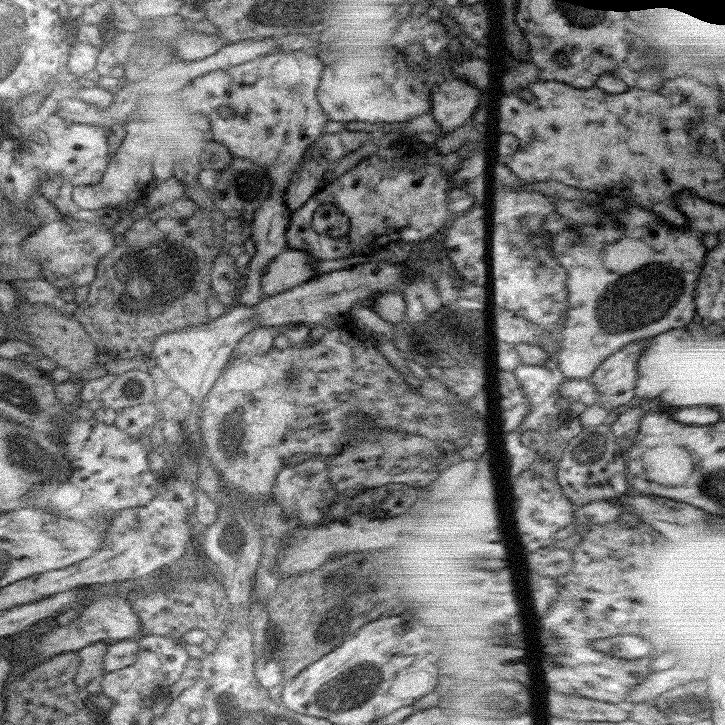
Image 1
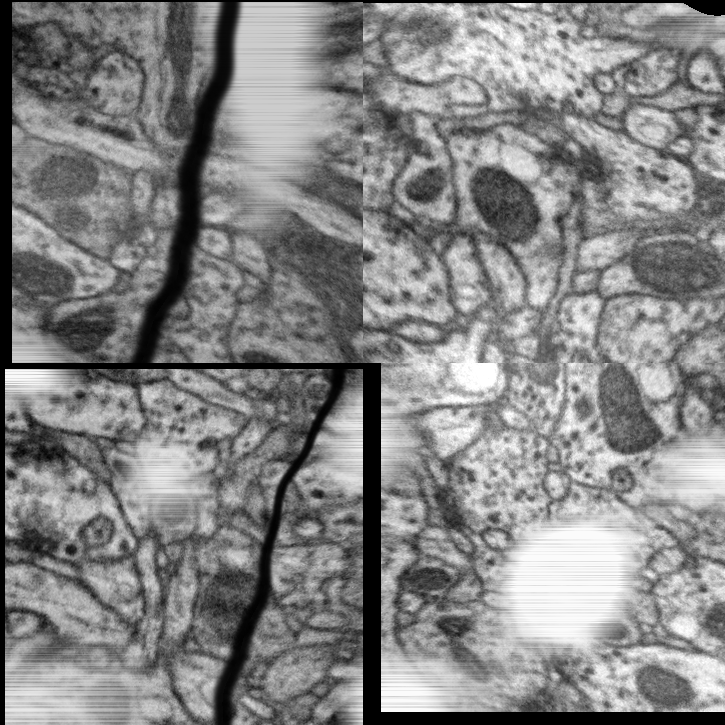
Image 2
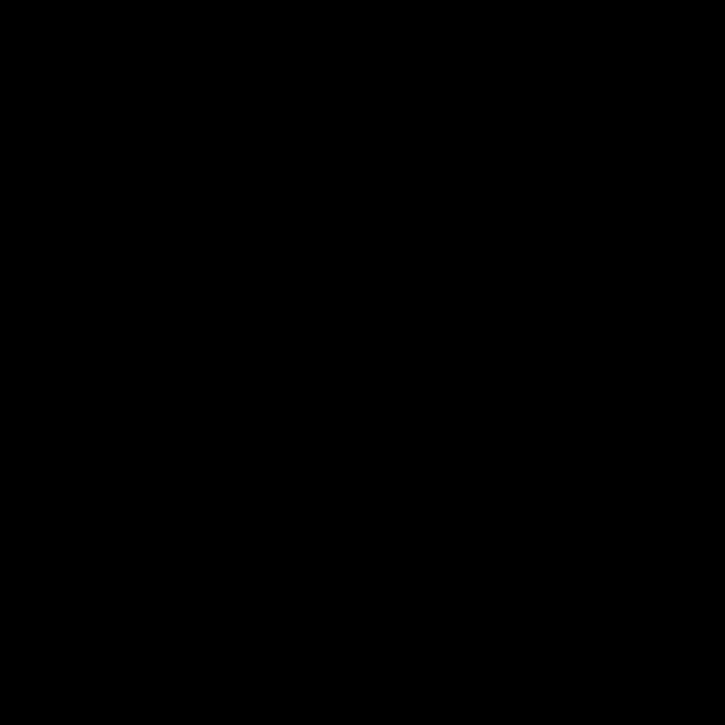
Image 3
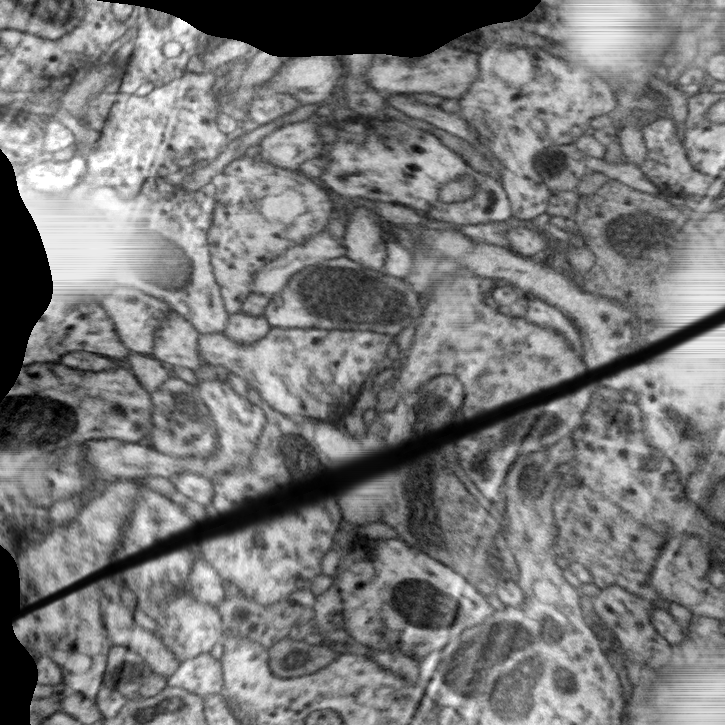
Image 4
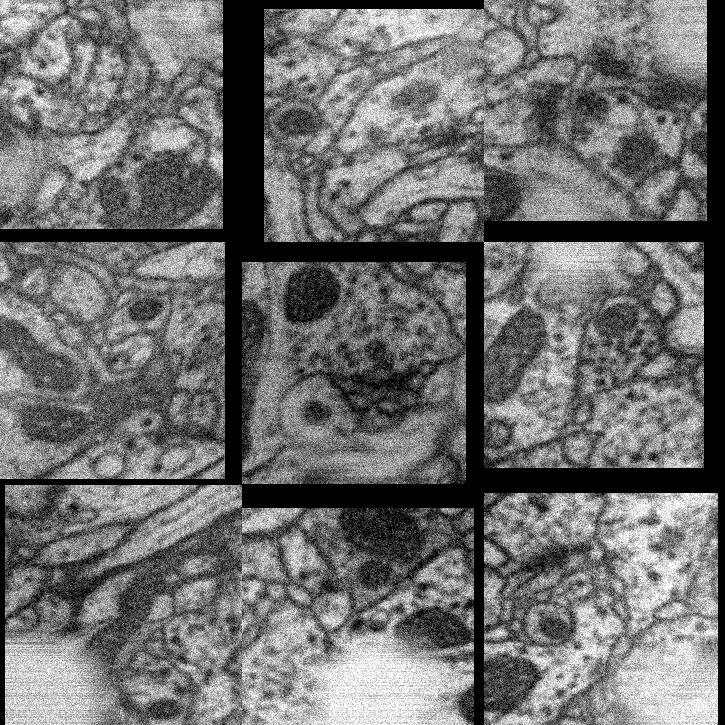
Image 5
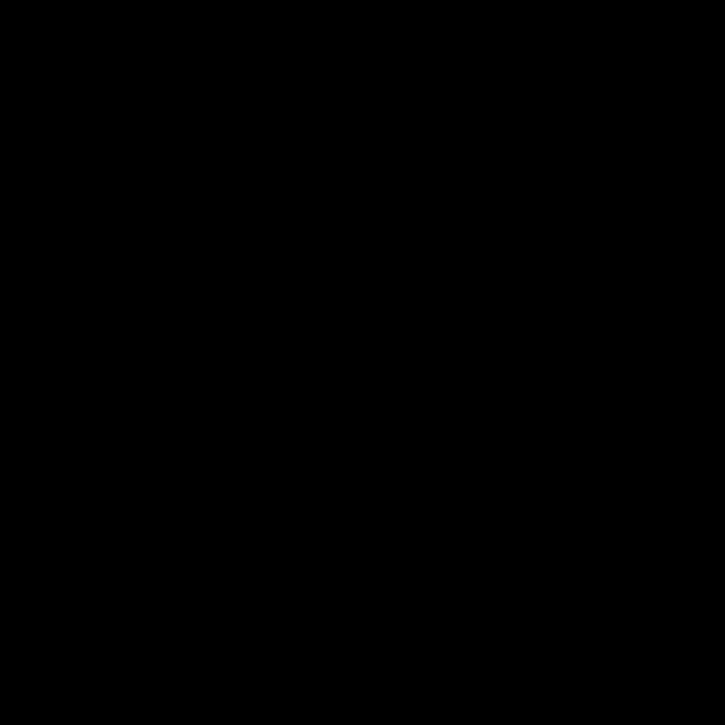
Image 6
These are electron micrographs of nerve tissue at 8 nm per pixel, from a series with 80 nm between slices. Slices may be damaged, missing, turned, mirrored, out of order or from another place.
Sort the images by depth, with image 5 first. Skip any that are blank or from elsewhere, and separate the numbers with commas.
5, 2, 1, 4

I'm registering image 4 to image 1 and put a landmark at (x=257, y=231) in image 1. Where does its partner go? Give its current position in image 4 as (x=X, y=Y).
(x=537, y=201)

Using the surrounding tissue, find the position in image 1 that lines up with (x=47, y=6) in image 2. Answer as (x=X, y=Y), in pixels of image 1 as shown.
(x=410, y=422)

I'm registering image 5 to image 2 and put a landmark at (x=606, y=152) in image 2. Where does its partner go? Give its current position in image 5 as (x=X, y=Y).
(x=535, y=86)

